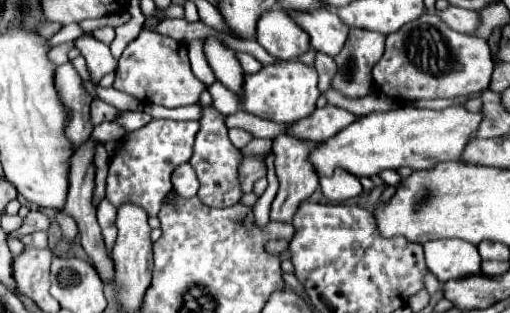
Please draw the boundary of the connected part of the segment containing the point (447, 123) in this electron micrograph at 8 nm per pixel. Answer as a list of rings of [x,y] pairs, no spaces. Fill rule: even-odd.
[[[452,105],[442,111],[398,107],[394,111],[376,111],[356,119],[334,137],[318,143],[308,161],[318,175],[330,175],[334,169],[344,169],[356,177],[374,177],[384,169],[432,169],[440,161],[454,161],[464,151],[468,137],[476,131],[482,113],[468,113],[462,105]]]

